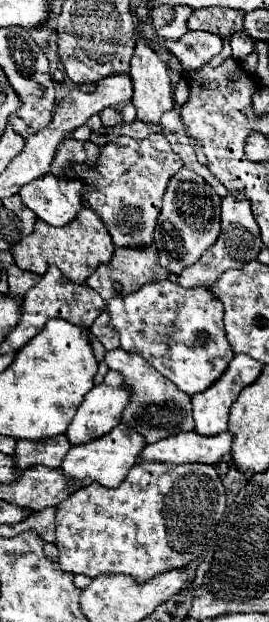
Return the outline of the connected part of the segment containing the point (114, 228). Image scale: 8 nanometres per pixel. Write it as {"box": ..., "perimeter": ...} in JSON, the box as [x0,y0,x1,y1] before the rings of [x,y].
{"box":[70,133,182,247],"perimeter":[[[150,133],[142,141],[120,135],[112,143],[104,145],[98,165],[90,169],[74,169],[70,177],[84,179],[92,187],[92,201],[86,203],[86,207],[94,209],[106,221],[114,245],[136,247],[152,243],[166,183],[180,167],[182,159],[172,151],[162,133]]]}

